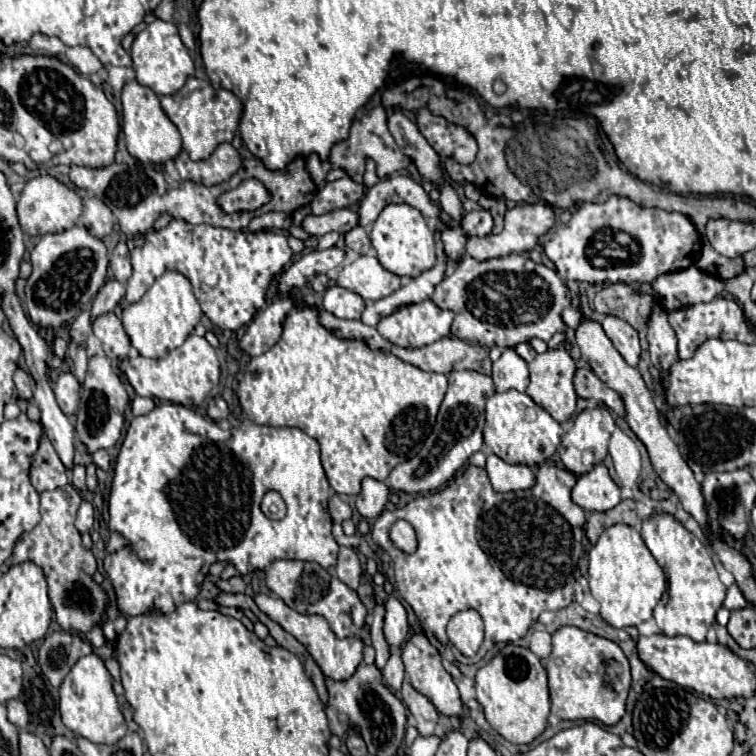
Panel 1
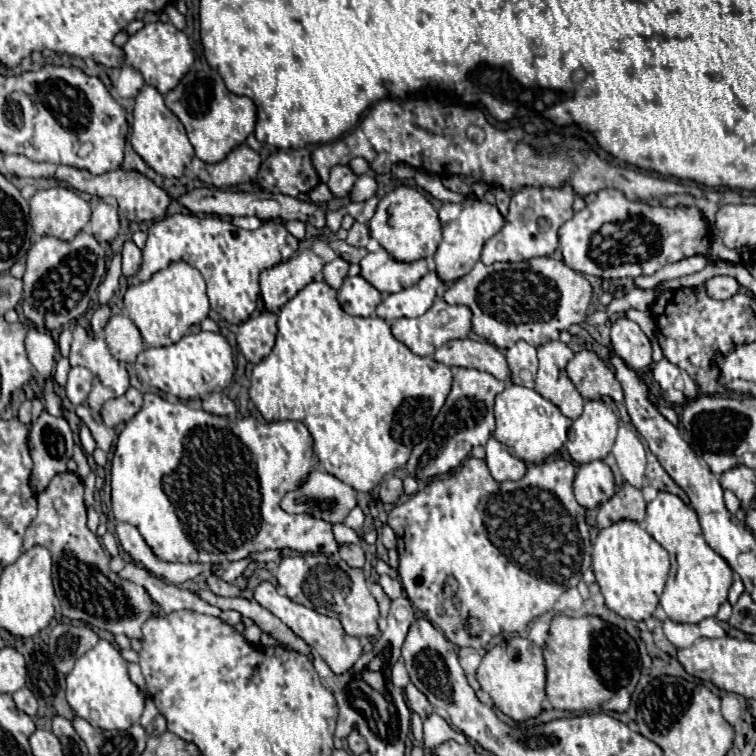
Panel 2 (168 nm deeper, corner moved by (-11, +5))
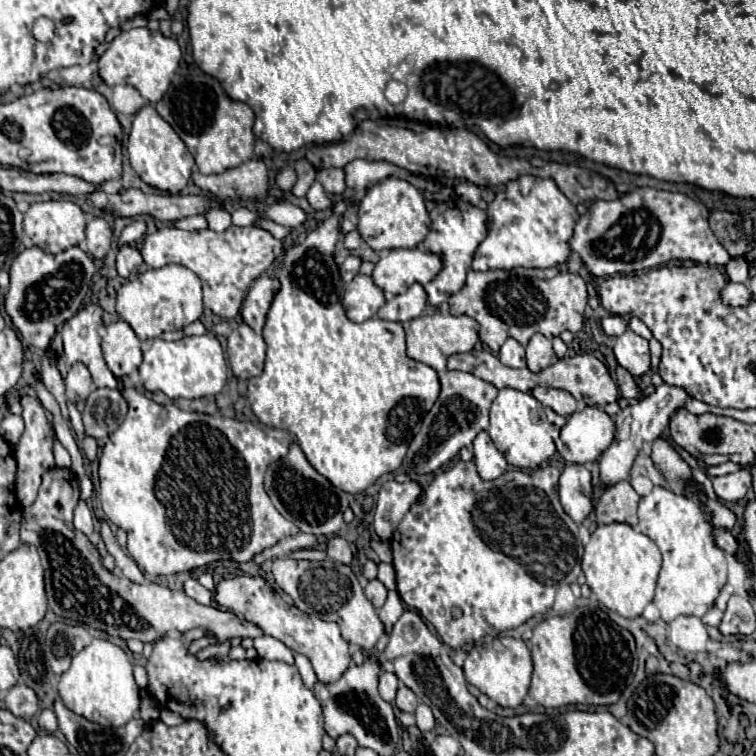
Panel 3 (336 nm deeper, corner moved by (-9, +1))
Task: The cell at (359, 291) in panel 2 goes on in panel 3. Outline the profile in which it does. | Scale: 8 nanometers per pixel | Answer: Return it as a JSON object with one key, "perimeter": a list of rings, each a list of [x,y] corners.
{"perimeter":[[[358,274],[350,284],[346,284],[344,292],[344,308],[352,322],[364,322],[376,316],[378,308],[384,304],[384,292],[374,284],[370,276]]]}

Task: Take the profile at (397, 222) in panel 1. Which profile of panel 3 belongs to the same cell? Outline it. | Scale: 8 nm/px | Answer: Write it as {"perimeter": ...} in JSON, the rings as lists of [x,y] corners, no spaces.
{"perimeter":[[[386,178],[368,188],[366,196],[358,202],[358,232],[372,250],[414,248],[430,230],[430,218],[424,206],[424,196],[410,182],[400,178]]]}

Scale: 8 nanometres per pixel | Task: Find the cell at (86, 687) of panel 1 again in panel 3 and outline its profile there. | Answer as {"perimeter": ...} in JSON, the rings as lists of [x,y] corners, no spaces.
{"perimeter":[[[94,638],[72,658],[70,668],[60,676],[58,694],[74,714],[86,716],[86,720],[102,726],[122,726],[140,708],[140,690],[134,682],[128,654],[104,638]]]}

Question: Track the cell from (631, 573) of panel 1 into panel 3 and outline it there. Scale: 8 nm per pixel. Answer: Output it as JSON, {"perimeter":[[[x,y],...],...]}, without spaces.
{"perimeter":[[[620,522],[598,526],[590,536],[590,542],[584,546],[582,556],[582,572],[590,590],[606,608],[624,618],[640,616],[644,606],[652,602],[660,564],[662,554],[658,552],[658,546],[648,536]]]}

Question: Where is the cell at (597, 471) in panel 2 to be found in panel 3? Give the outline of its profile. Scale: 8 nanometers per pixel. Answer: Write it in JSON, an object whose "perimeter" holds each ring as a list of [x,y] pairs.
{"perimeter":[[[566,464],[558,480],[558,496],[564,512],[582,522],[592,510],[592,476],[582,464]]]}

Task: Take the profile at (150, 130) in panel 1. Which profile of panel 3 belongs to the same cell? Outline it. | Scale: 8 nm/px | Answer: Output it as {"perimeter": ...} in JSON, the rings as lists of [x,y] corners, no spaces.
{"perimeter":[[[144,106],[132,120],[132,132],[128,138],[128,160],[134,172],[146,184],[170,194],[178,194],[188,184],[194,168],[194,156],[188,152],[186,144],[170,128],[170,124],[166,124],[166,120],[158,116],[152,106]]]}

